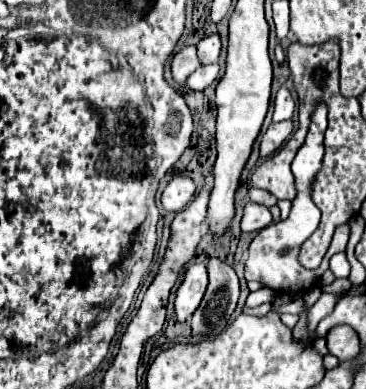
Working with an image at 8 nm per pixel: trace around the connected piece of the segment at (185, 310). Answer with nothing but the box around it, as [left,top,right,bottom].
[175,263,207,321]

